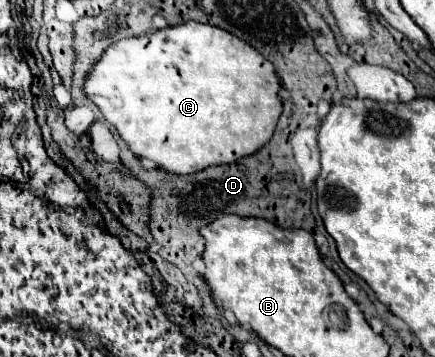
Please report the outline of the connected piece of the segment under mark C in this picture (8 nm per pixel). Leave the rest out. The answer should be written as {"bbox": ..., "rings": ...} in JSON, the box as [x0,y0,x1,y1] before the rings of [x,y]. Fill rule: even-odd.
{"bbox":[84,21,282,175],"rings":[[[188,21],[176,27],[166,27],[160,29],[156,33],[148,33],[142,37],[130,37],[130,39],[122,39],[114,45],[110,45],[106,49],[106,53],[102,55],[102,59],[94,65],[92,73],[88,75],[86,83],[84,83],[84,91],[88,95],[90,101],[94,101],[100,111],[104,113],[106,121],[110,125],[114,125],[120,133],[120,137],[128,143],[128,147],[138,155],[138,157],[146,157],[156,161],[162,169],[170,171],[170,173],[178,173],[178,175],[186,175],[186,173],[194,173],[194,171],[202,171],[210,165],[224,165],[224,163],[234,163],[242,157],[254,155],[260,147],[264,147],[274,133],[274,127],[278,123],[278,117],[282,113],[282,101],[278,103],[278,91],[280,91],[280,77],[274,71],[274,65],[262,57],[258,51],[254,51],[254,47],[250,47],[248,43],[244,43],[242,39],[230,35],[228,31],[214,27],[214,25],[204,25],[198,21]]]}

